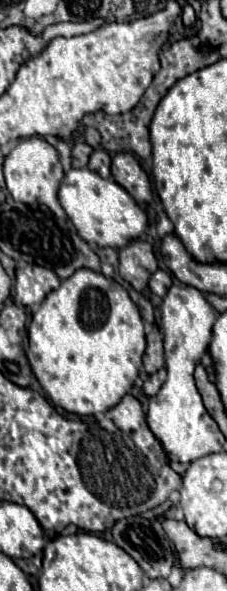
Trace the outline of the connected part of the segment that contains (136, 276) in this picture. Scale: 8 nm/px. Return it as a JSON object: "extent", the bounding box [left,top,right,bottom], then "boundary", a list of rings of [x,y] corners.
{"extent":[119,239,157,291],"boundary":[[[133,239],[119,249],[119,273],[131,283],[133,289],[143,291],[147,287],[149,275],[157,271],[157,259],[153,247],[143,239]]]}

